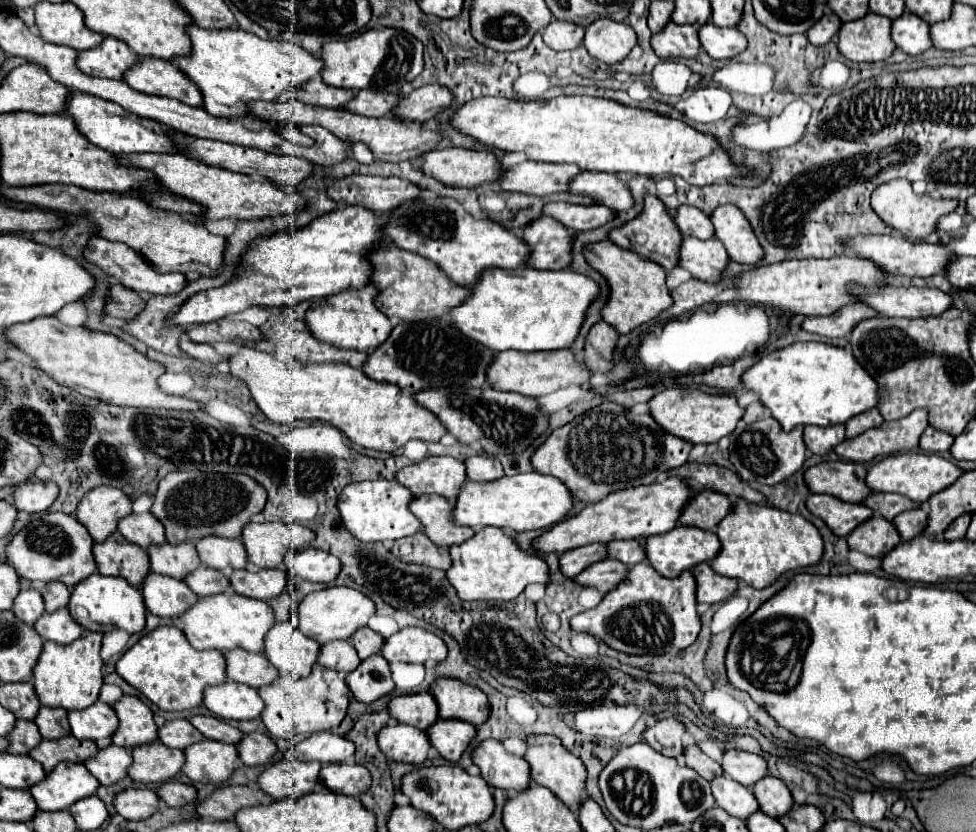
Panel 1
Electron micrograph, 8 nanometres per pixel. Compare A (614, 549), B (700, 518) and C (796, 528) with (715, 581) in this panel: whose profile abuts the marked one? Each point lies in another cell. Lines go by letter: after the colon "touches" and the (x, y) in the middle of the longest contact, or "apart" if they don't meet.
A: apart
B: apart
C: touches (723, 575)

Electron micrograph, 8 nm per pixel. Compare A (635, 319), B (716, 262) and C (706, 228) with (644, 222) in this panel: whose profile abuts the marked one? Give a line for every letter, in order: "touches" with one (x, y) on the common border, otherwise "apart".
A: touches (637, 253)
B: touches (679, 250)
C: touches (677, 226)

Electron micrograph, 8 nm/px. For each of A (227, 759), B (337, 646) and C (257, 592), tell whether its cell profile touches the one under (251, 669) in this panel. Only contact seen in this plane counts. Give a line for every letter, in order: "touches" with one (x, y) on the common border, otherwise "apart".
A: apart
B: apart
C: apart

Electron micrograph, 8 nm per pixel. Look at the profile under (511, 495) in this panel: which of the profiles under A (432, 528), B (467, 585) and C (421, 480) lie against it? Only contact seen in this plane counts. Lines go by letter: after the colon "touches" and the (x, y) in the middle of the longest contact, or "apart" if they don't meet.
A: touches (458, 523)
B: touches (488, 526)
C: touches (460, 490)

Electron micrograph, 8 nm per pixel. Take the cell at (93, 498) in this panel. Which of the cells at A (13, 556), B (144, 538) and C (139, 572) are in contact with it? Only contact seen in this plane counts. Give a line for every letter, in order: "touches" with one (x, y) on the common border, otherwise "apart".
A: touches (84, 526)
B: touches (122, 517)
C: touches (107, 538)

